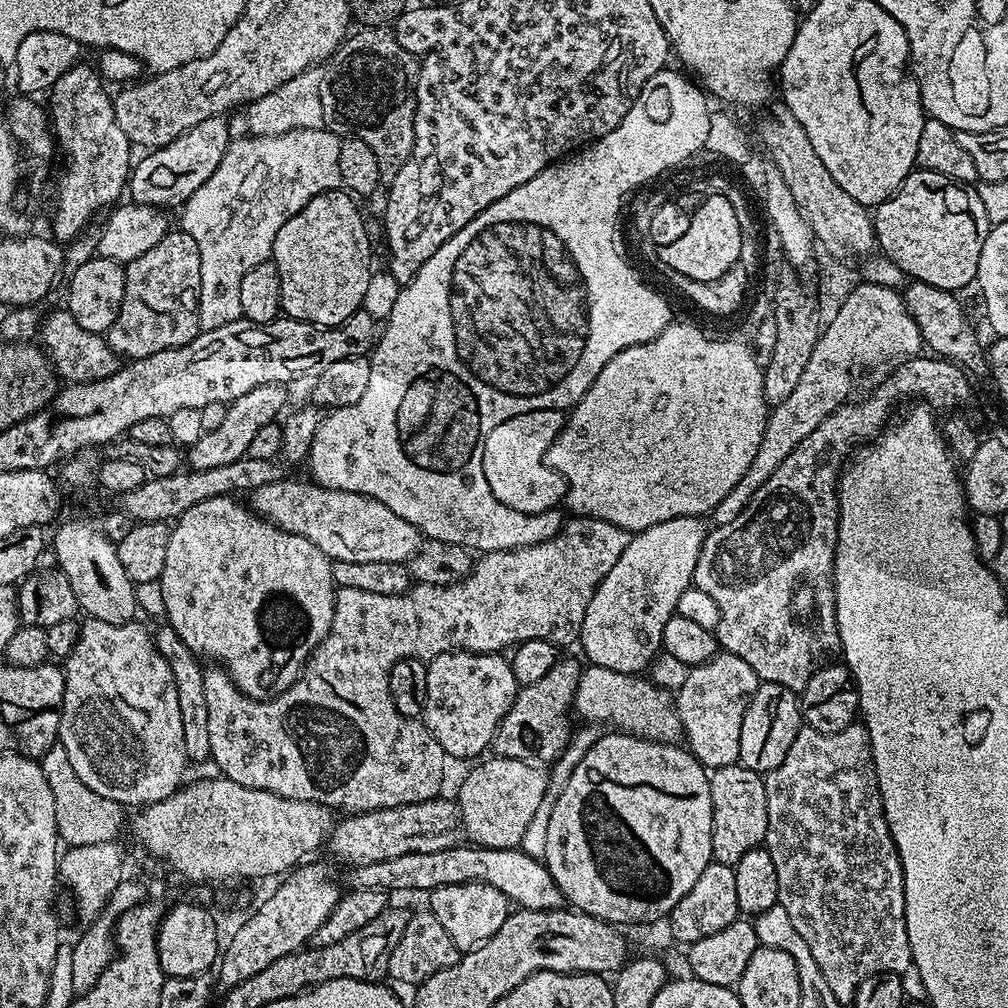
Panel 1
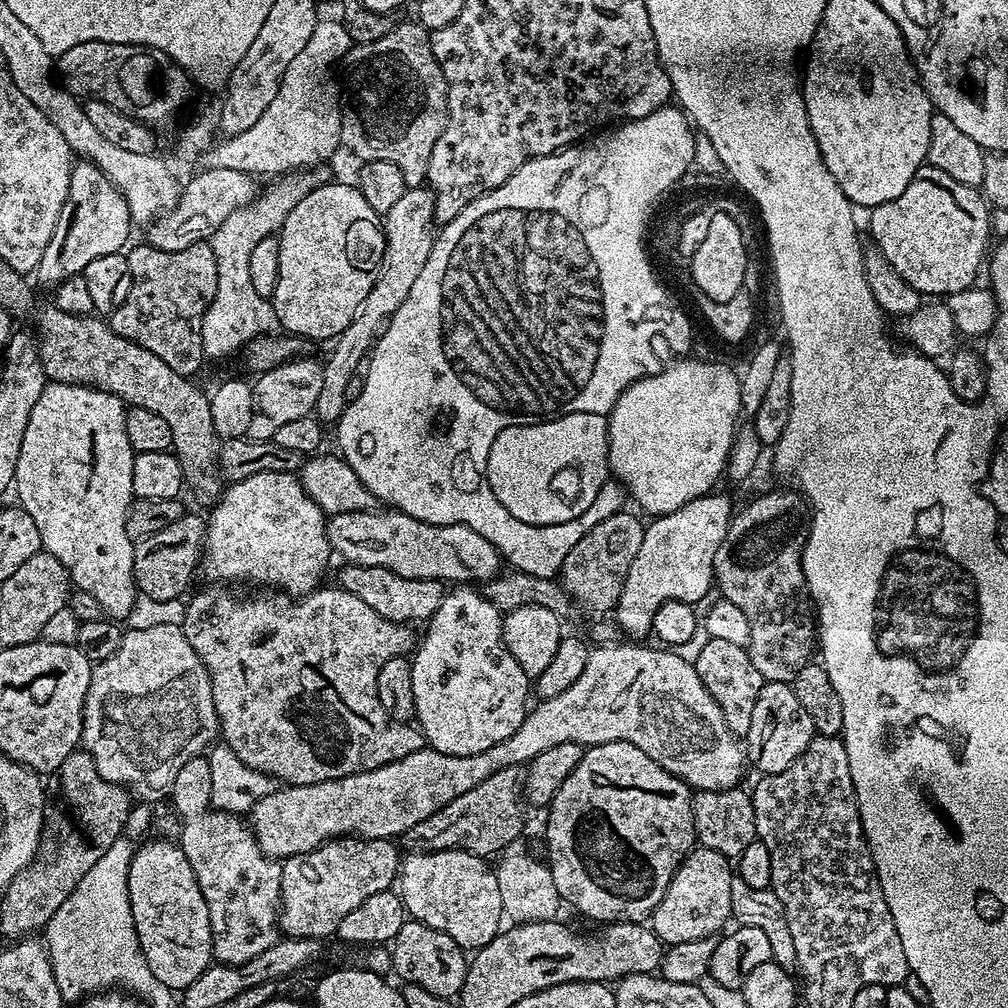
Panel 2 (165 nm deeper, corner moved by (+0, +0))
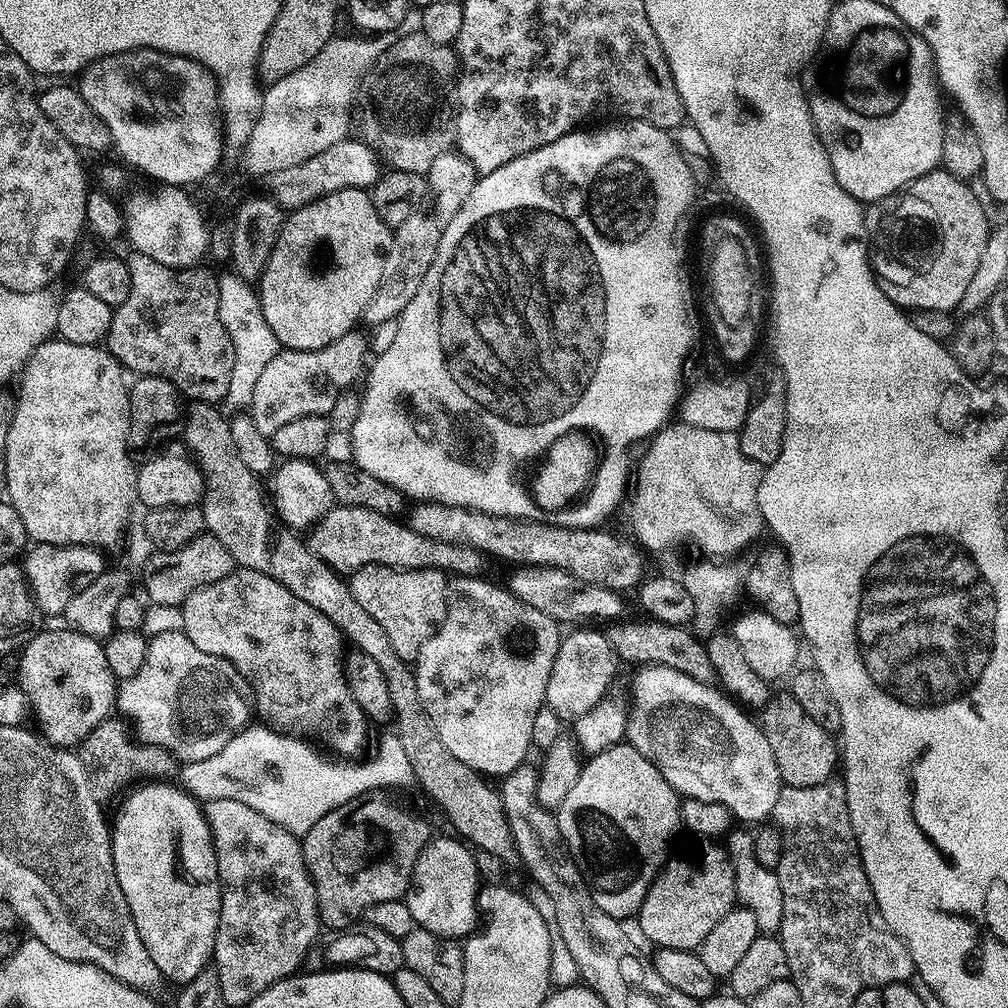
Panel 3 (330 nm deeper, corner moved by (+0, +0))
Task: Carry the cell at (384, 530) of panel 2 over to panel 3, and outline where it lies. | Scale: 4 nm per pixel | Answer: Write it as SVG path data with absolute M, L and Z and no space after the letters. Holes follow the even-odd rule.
M520 566L515 569L512 581L506 584L508 591L526 602L526 606L534 606L534 610L542 610L550 618L567 626L579 616L612 616L624 606L625 597L621 593L603 588L597 584L582 584L569 572L560 568L529 568Z

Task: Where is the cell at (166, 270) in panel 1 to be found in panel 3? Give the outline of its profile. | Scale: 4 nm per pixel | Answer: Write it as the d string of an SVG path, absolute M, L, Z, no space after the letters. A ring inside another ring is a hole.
M137 251L131 255L127 257L130 294L126 302L112 313L106 337L108 351L129 373L161 376L175 386L181 397L201 404L219 405L228 395L230 374L234 374L234 342L230 342L230 334L226 334L226 326L222 326L222 318L218 314L217 273L212 273L205 266L171 268Z

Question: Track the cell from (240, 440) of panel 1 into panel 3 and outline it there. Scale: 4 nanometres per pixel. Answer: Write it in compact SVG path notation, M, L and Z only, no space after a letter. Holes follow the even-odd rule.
M360 330L347 332L342 338L330 342L330 346L322 346L313 352L277 352L270 362L266 362L266 370L258 374L258 383L254 386L250 405L254 426L258 426L263 436L270 438L274 430L286 426L286 422L294 422L294 418L328 416L331 408L339 402L340 395L359 376L361 379L367 352L368 344Z

